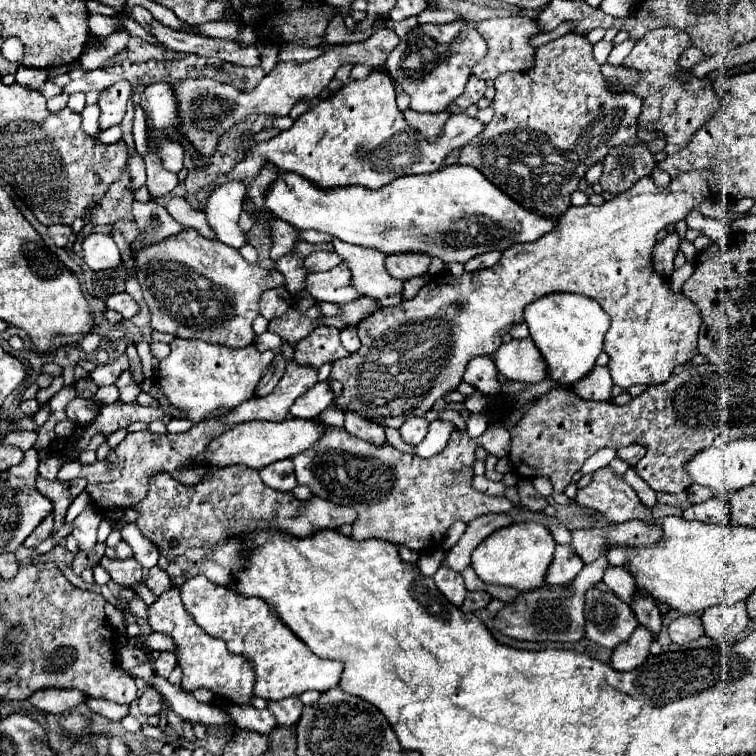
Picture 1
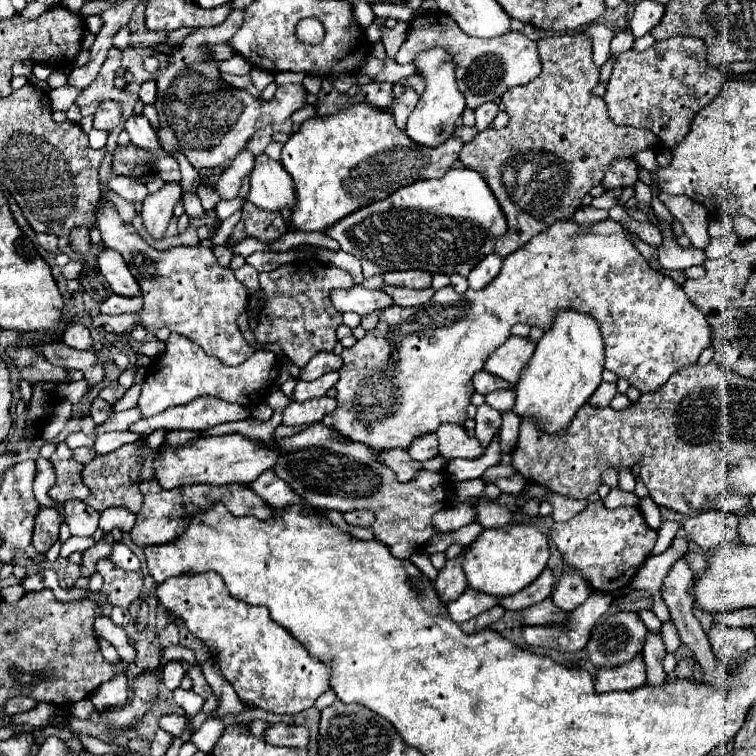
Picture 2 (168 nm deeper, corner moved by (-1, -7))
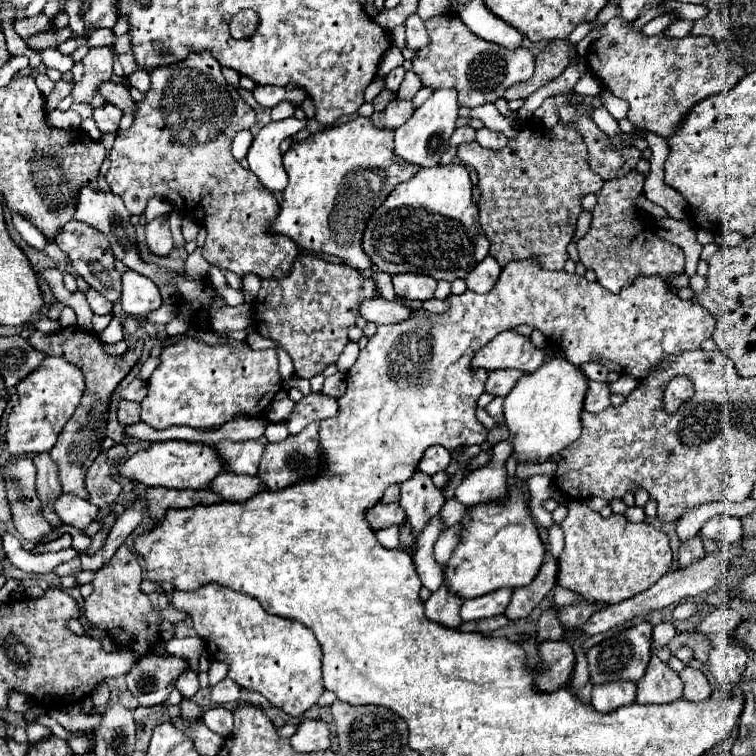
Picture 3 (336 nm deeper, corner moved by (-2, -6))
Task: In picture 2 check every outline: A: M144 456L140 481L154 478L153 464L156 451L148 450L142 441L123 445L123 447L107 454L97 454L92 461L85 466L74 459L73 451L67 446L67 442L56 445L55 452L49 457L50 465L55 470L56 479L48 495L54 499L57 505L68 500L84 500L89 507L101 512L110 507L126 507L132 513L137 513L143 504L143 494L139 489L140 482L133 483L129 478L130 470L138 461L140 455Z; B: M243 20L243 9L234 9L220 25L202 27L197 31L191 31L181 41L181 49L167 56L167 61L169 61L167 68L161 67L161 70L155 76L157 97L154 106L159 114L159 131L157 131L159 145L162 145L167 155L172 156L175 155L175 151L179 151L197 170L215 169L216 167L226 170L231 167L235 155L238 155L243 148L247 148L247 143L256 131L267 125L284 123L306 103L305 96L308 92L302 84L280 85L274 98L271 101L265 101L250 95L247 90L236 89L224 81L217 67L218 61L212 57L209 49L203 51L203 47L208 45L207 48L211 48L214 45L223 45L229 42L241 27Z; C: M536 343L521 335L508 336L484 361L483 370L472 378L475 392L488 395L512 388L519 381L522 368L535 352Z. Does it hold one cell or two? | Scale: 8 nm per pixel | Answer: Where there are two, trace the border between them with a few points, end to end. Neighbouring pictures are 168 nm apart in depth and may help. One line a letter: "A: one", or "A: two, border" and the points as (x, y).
A: two, border (84, 466), (81, 470), (81, 479), (89, 490), (85, 501)
B: one
C: two, border (483, 370), (504, 378), (511, 386)

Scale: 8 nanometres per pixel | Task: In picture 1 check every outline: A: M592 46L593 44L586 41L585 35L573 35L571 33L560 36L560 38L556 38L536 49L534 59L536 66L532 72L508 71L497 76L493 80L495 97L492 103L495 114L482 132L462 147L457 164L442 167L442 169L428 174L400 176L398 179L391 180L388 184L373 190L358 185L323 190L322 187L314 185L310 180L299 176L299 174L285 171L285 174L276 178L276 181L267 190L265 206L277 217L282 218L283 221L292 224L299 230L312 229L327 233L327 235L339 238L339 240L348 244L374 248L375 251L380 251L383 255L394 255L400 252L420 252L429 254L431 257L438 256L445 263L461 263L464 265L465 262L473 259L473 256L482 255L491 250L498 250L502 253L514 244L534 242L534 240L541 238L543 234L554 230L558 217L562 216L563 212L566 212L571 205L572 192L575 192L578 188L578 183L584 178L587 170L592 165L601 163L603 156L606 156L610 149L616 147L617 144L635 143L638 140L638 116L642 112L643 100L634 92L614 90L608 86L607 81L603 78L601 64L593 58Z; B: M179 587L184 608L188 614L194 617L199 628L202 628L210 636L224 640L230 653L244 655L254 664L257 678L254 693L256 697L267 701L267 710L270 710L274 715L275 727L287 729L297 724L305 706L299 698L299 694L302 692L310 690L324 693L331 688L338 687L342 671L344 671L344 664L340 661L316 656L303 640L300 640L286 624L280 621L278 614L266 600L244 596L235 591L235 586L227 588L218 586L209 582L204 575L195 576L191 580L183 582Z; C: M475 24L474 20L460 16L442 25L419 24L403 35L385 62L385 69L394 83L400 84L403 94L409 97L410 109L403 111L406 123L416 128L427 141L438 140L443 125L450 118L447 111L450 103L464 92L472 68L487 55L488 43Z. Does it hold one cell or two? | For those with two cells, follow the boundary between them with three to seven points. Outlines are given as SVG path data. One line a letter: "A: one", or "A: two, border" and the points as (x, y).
A: two, border (458, 163), (475, 167), (524, 208), (537, 214), (557, 217)
B: two, border (298, 696), (291, 695), (279, 700), (272, 699), (267, 701)
C: two, border (410, 109), (431, 113), (442, 110), (446, 111)

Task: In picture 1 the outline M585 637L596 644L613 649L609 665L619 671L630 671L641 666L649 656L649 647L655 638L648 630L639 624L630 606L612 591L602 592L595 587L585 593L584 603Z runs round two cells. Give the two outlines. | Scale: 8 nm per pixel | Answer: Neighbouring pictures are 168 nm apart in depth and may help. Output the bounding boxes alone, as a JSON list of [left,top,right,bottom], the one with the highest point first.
[[584,587,639,649],[609,623,654,671]]

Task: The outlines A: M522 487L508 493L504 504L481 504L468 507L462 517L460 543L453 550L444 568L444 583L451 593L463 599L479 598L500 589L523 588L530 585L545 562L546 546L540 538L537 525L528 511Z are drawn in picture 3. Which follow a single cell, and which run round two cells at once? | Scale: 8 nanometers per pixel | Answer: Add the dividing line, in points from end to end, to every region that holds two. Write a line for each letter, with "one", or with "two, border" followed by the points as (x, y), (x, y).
A: one

